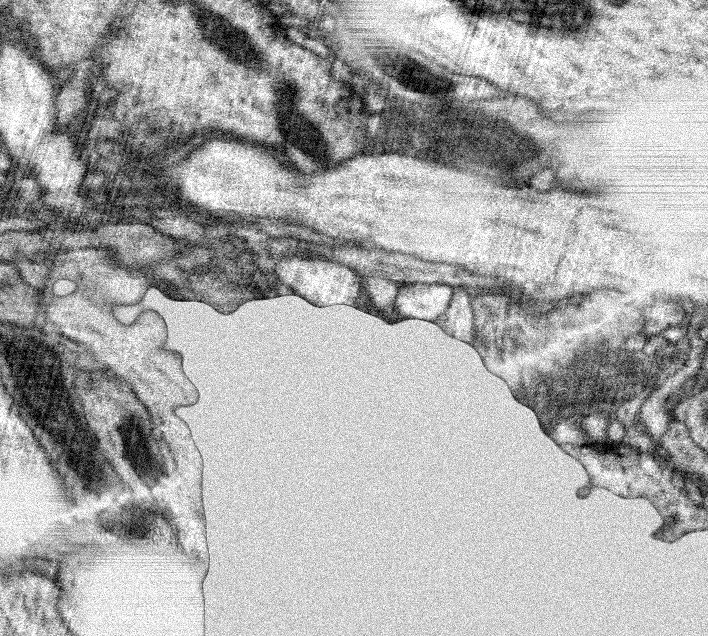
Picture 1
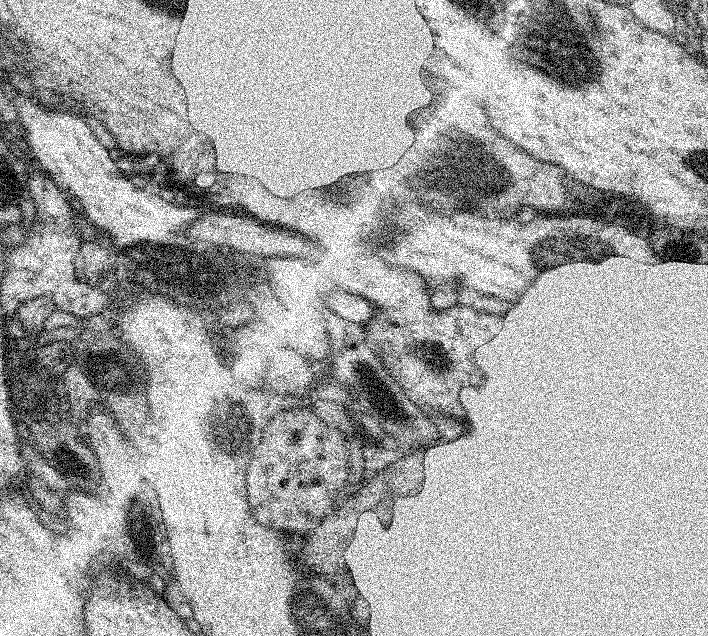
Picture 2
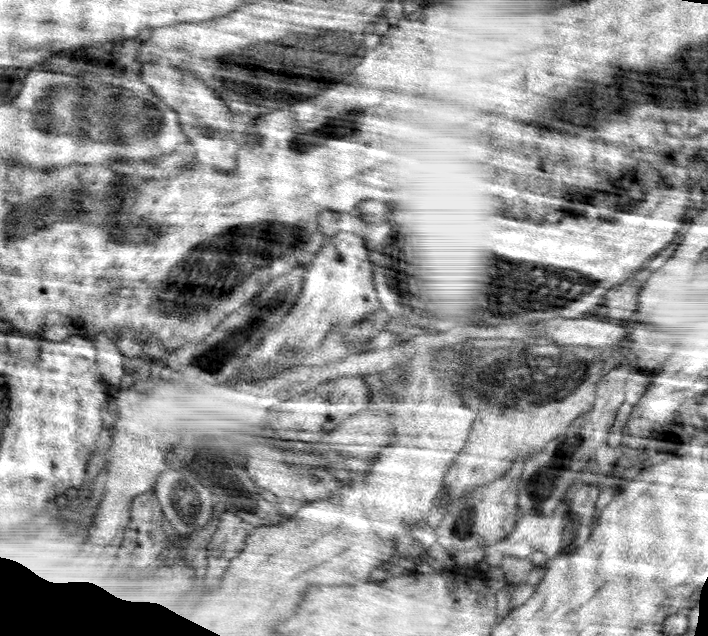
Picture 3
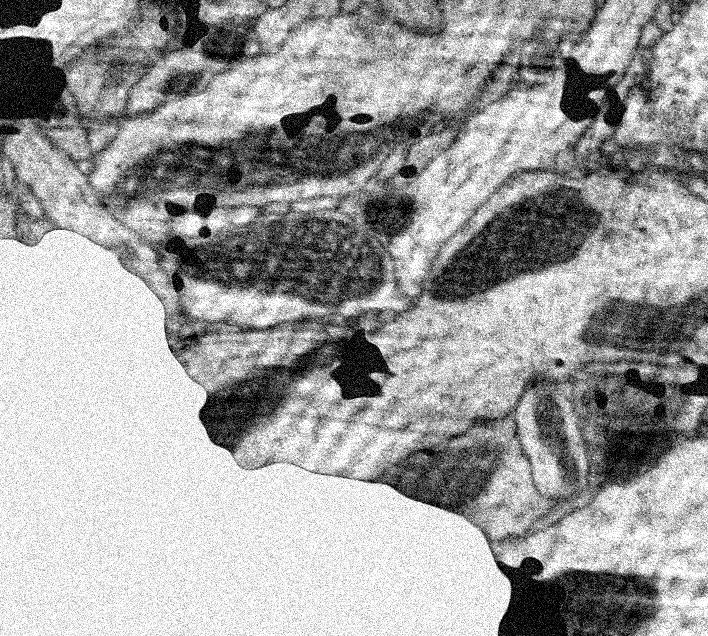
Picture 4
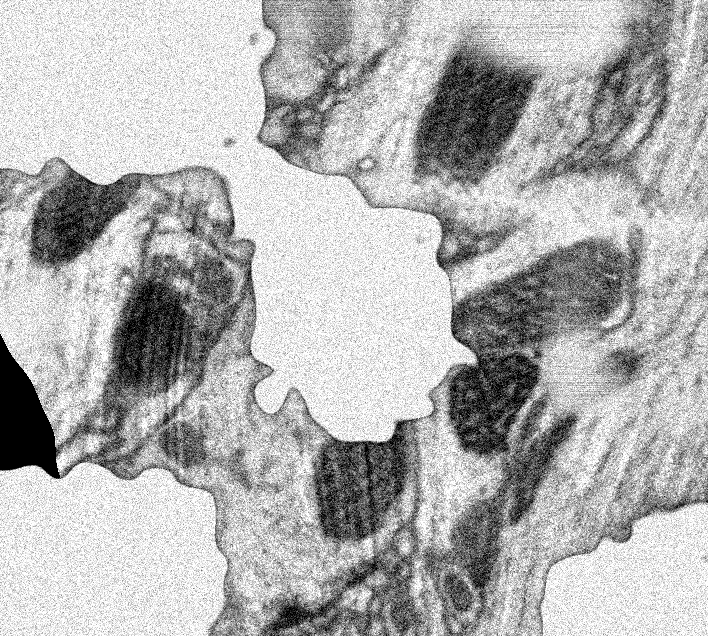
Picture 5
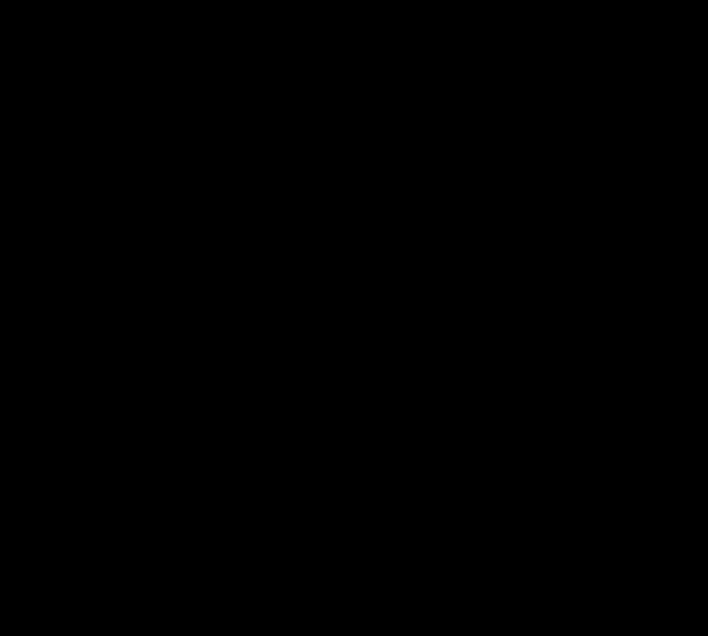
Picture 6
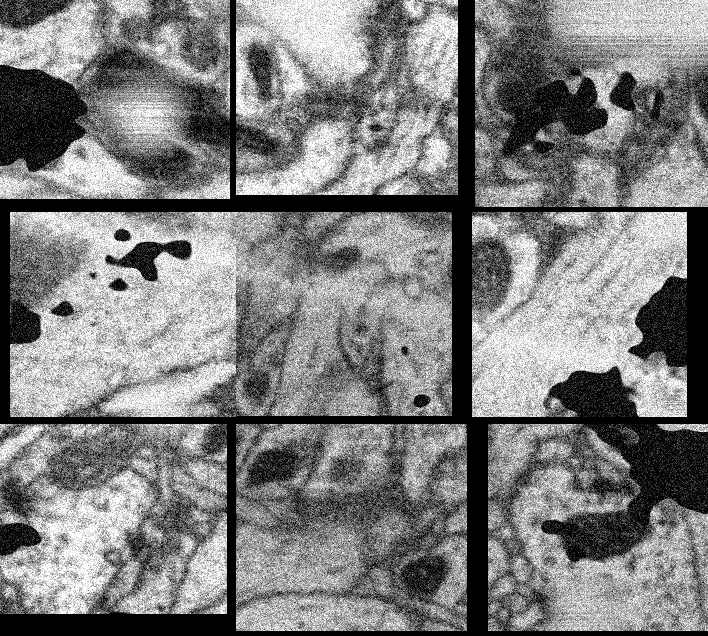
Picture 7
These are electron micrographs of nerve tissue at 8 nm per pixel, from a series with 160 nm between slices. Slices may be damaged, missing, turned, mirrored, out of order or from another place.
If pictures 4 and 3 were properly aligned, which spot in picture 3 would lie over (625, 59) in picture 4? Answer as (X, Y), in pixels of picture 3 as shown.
(92, 474)

